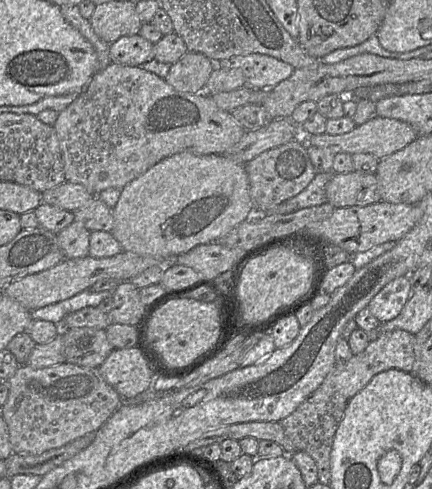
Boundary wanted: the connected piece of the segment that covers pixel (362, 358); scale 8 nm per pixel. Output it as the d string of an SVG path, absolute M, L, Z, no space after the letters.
M404 330L377 331L375 339L369 342L363 352L353 355L345 365L336 365L335 362L333 370L305 401L327 402L334 395L351 399L380 372L398 369L410 373L415 360L414 340L414 335Z

